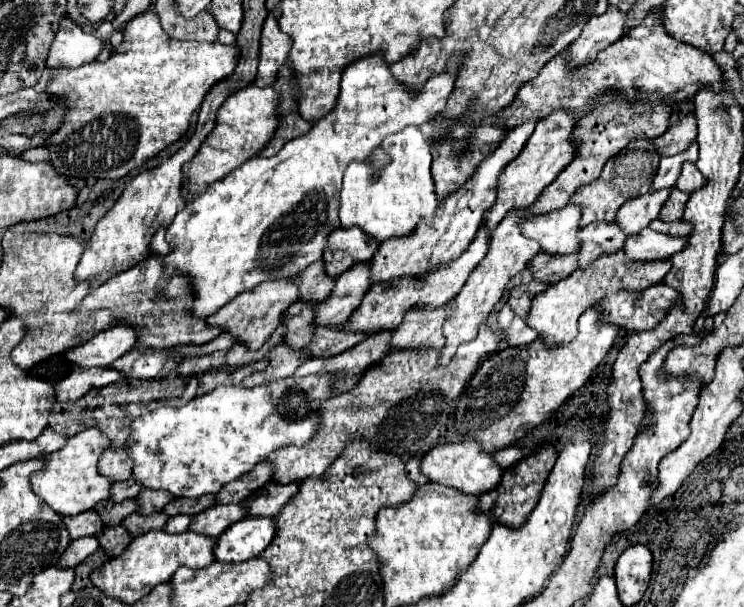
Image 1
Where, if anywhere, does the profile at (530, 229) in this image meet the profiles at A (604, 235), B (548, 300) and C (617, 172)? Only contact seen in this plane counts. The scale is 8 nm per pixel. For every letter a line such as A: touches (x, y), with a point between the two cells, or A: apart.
A: touches (578, 240)
B: apart
C: touches (580, 213)

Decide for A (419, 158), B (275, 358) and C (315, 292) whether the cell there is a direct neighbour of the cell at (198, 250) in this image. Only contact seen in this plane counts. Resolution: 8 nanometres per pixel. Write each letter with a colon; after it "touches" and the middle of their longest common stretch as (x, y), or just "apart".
A: touches (341, 188)
B: apart
C: touches (307, 266)

